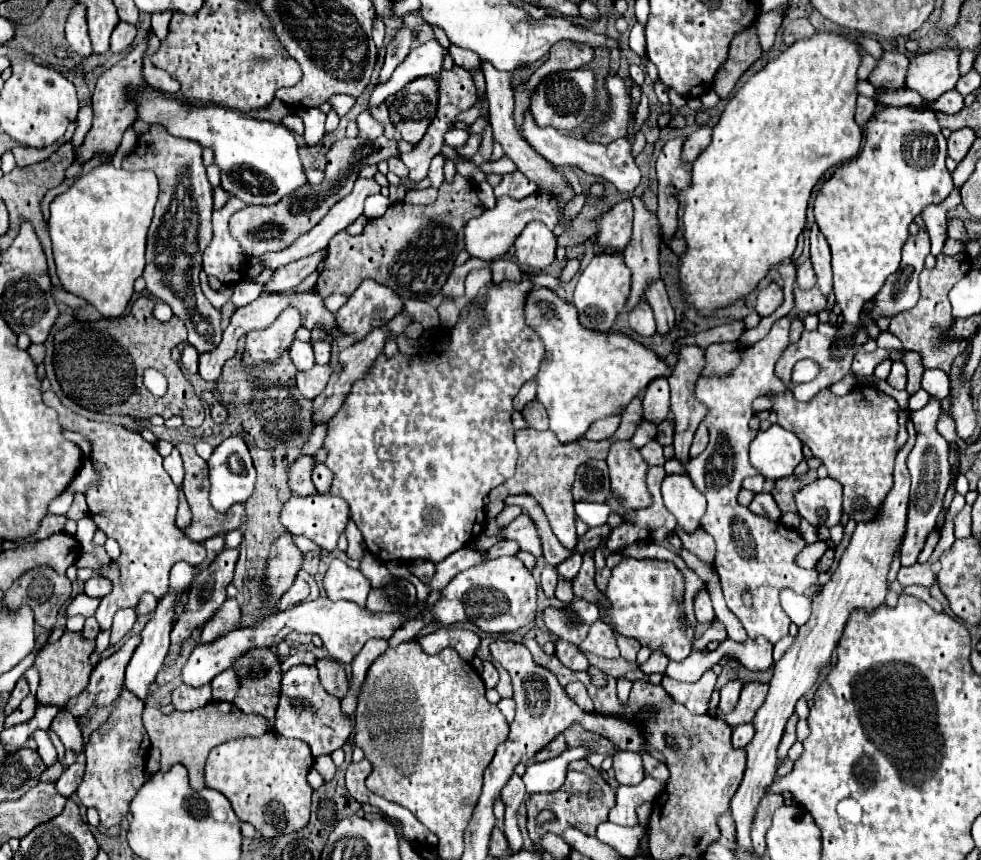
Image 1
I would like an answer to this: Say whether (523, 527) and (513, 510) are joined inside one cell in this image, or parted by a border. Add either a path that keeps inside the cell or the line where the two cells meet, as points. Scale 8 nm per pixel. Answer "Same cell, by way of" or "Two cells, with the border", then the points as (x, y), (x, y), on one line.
Two cells, with the border (495, 518), (496, 524), (500, 528), (505, 528), (509, 523), (513, 522), (513, 519), (524, 513)

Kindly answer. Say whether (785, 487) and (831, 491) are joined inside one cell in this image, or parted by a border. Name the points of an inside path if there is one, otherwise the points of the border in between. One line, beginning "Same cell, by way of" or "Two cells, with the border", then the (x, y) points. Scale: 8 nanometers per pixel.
Two cells, with the border (797, 513), (795, 495), (800, 490), (802, 490), (802, 488), (805, 488), (808, 484), (815, 482), (817, 479)

